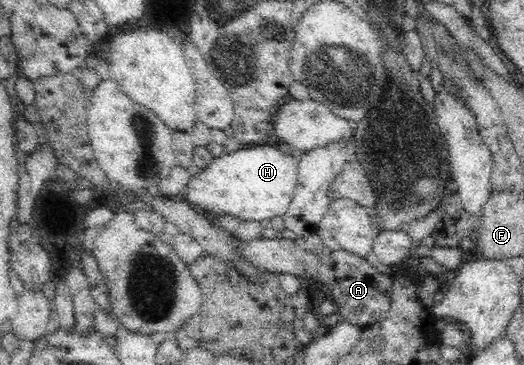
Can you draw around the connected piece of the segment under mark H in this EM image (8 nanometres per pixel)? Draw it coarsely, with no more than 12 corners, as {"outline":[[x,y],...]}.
{"outline":[[266,143],[193,170],[185,200],[258,225],[294,197],[297,153]]}

